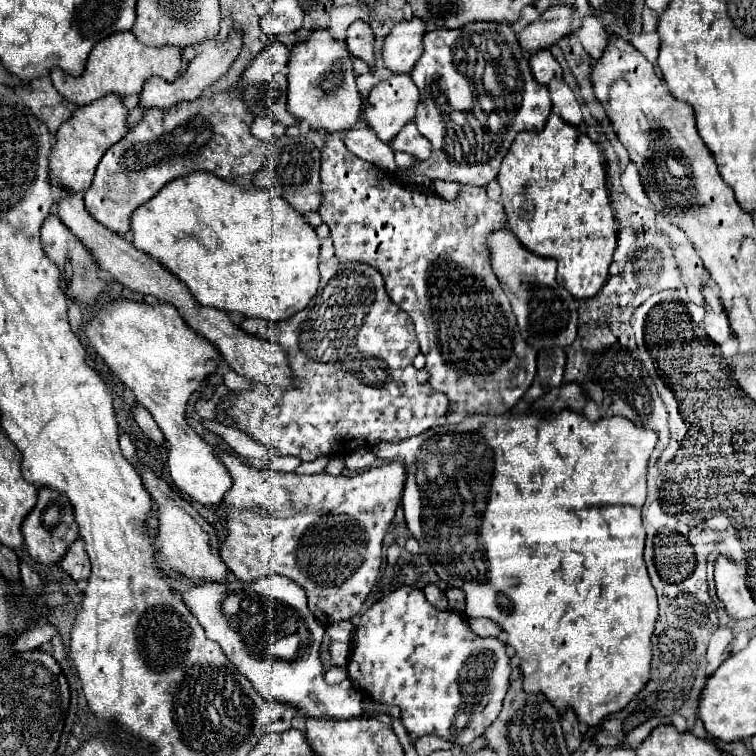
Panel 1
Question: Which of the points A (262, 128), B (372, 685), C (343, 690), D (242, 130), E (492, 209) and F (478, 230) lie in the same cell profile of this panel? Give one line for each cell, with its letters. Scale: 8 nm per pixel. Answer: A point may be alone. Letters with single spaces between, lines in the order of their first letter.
A
B
C
D
E F

